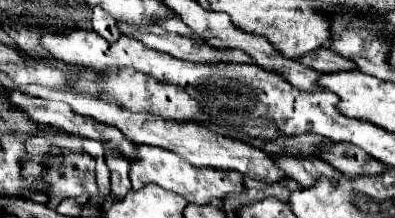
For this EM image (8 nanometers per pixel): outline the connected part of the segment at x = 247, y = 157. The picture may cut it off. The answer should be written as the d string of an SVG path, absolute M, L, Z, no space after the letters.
M29 87L29 93L43 97L43 99L65 101L73 107L73 111L117 127L121 133L125 133L125 137L133 139L135 143L163 147L163 149L179 155L193 167L209 167L209 169L217 169L217 171L237 171L241 175L249 175L263 183L279 183L289 177L285 171L281 171L277 167L277 163L271 155L267 155L265 151L253 147L241 139L219 135L215 131L197 131L197 127L185 127L185 123L161 123L161 119L149 119L149 115L133 115L131 111L121 111L119 107L113 107L111 103L101 103L101 99L85 99L83 95L73 95L73 91L49 91L47 87Z

